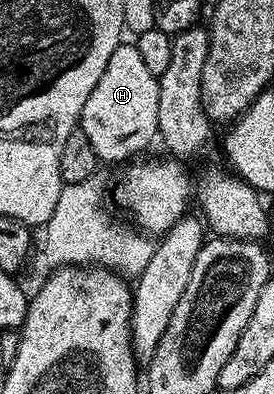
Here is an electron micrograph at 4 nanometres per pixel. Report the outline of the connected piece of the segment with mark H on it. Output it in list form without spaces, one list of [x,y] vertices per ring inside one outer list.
[[[123,41],[111,53],[99,85],[91,89],[87,105],[81,110],[79,130],[87,133],[94,147],[98,160],[109,163],[121,163],[132,160],[152,139],[158,138],[157,122],[159,121],[159,85],[158,76],[147,69],[139,49],[129,41]]]

